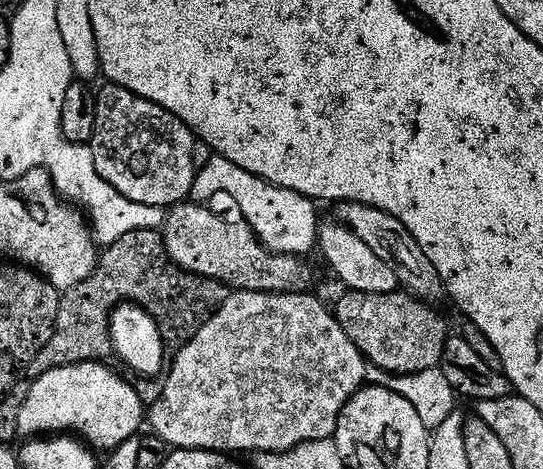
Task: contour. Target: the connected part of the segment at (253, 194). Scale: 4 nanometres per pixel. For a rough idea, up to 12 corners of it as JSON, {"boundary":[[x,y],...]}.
{"boundary":[[194,142],[192,202],[230,195],[261,244],[305,257],[318,204]]}

